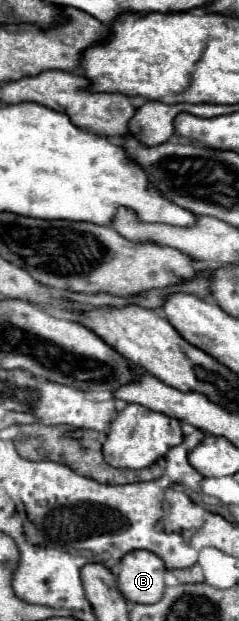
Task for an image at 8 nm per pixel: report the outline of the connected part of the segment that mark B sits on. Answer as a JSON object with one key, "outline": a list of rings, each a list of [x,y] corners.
{"outline":[[[148,550],[128,552],[120,562],[118,588],[126,600],[136,604],[154,604],[164,594],[162,558]]]}

